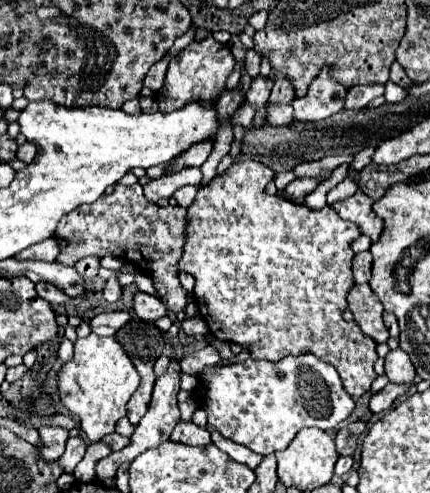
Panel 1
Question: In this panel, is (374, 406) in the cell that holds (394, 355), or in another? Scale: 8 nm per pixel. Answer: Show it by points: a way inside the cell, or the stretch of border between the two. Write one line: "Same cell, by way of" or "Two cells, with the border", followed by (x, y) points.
Two cells, with the border (389, 382), (392, 382), (393, 384), (402, 385), (409, 385), (413, 383)

